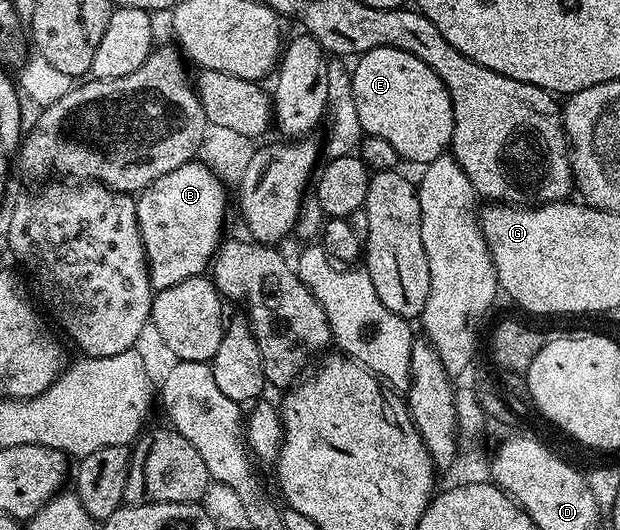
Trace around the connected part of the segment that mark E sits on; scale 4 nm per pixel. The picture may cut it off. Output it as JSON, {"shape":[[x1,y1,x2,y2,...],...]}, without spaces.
{"shape":[[376,47,354,63,350,82,363,134,392,143,403,162,415,161,418,167,425,167,450,149,454,130,452,99,440,75,428,63,396,47]]}

